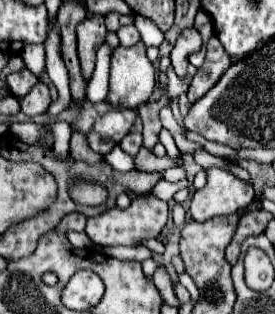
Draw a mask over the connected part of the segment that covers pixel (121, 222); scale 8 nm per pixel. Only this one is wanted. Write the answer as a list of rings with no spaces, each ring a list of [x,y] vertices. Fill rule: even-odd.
[[[148,198],[148,200],[132,200],[132,204],[124,210],[114,206],[98,216],[90,216],[84,232],[94,244],[100,246],[138,246],[144,244],[146,240],[158,238],[166,222],[168,222],[168,204],[156,198]]]

